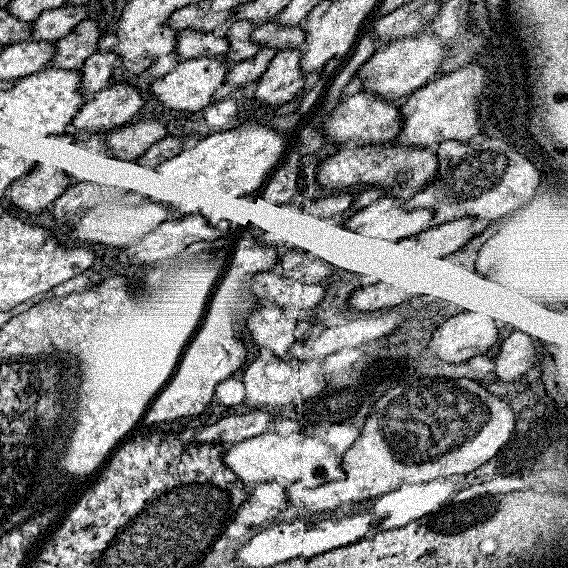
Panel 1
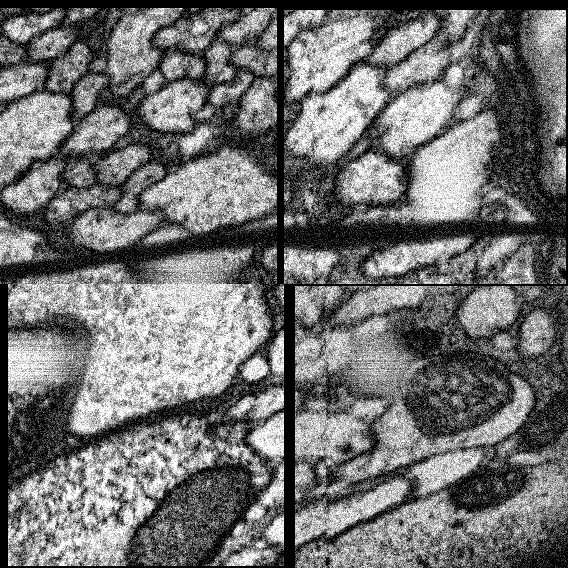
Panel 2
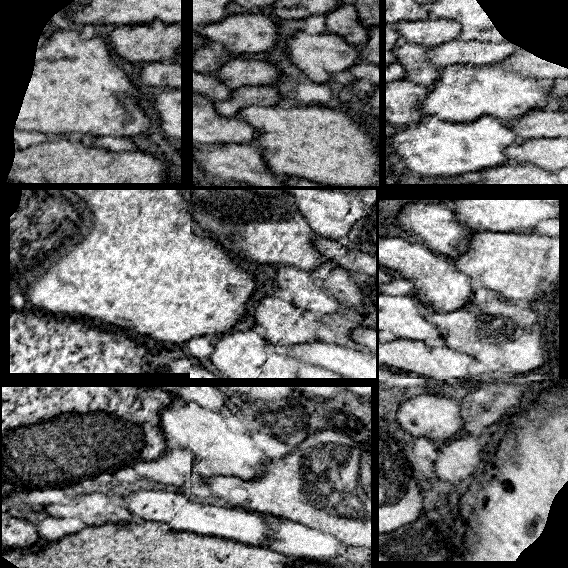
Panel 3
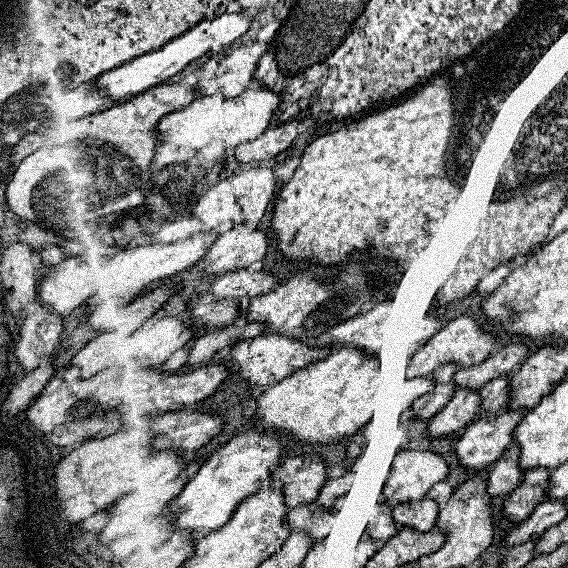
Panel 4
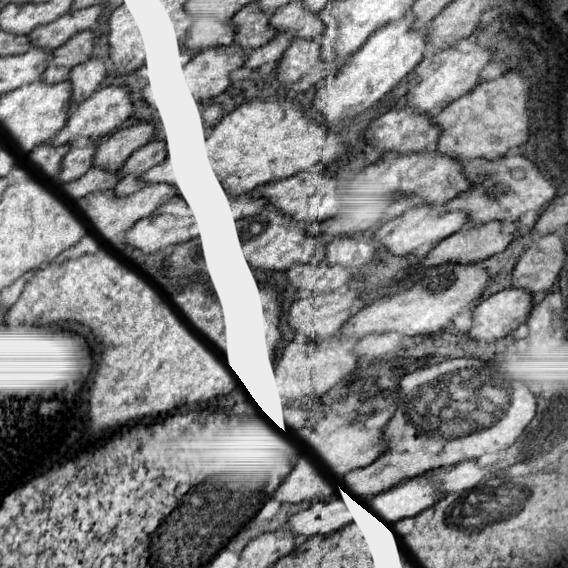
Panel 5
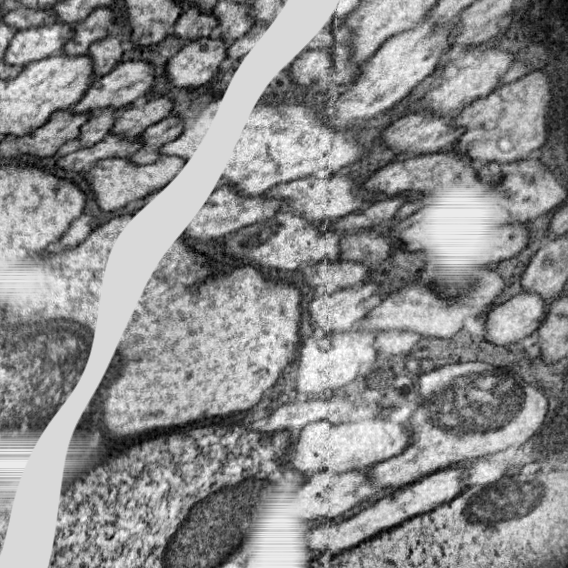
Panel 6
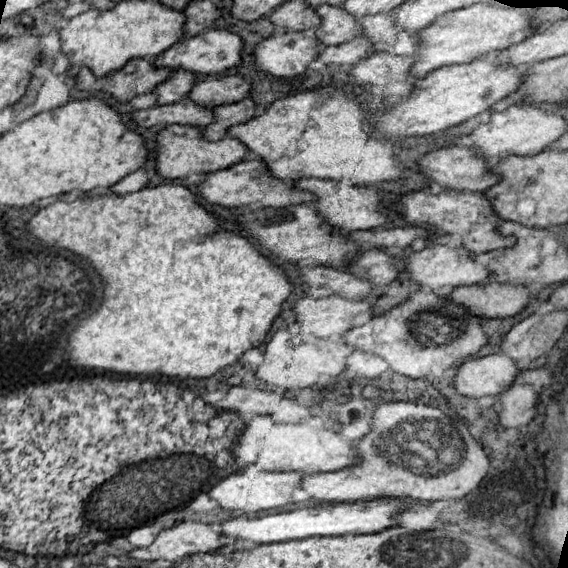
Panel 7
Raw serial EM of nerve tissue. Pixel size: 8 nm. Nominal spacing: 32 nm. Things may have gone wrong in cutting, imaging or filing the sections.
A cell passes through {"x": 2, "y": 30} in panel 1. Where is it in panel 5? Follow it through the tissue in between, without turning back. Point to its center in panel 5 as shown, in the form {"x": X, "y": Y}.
{"x": 1, "y": 44}

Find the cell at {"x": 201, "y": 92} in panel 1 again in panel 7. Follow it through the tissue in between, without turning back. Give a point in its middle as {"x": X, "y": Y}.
{"x": 286, "y": 57}

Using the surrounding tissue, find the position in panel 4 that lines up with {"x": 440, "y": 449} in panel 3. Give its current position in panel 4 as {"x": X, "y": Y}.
{"x": 41, "y": 262}

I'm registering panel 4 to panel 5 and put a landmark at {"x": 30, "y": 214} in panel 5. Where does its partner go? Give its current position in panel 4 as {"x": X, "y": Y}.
{"x": 551, "y": 303}

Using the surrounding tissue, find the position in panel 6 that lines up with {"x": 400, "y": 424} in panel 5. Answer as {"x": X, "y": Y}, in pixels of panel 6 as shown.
{"x": 416, "y": 422}

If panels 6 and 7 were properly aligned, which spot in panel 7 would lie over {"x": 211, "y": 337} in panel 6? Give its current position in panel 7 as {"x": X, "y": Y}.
{"x": 181, "y": 294}

